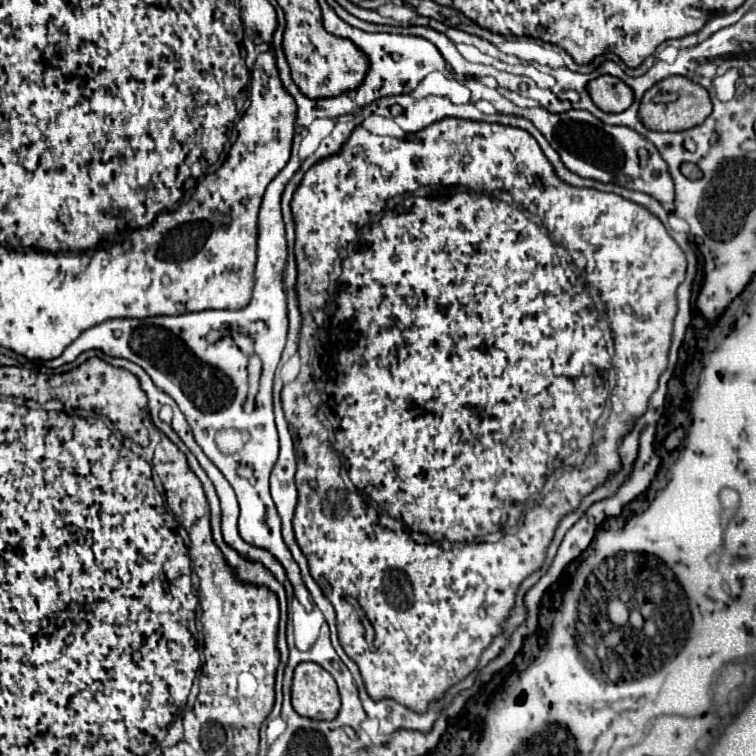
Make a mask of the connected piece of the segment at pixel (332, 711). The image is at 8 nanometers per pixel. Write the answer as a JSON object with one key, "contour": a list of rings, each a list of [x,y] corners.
{"contour":[[[301,662],[295,668],[291,698],[297,714],[317,720],[333,720],[341,708],[333,676],[315,662]]]}

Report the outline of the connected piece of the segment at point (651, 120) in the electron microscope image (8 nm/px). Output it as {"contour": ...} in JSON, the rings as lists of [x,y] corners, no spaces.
{"contour":[[[683,76],[661,80],[651,90],[647,90],[647,94],[641,98],[641,104],[639,104],[639,120],[643,122],[643,126],[659,132],[689,130],[701,124],[709,114],[711,114],[711,102],[709,102],[707,90]]]}

